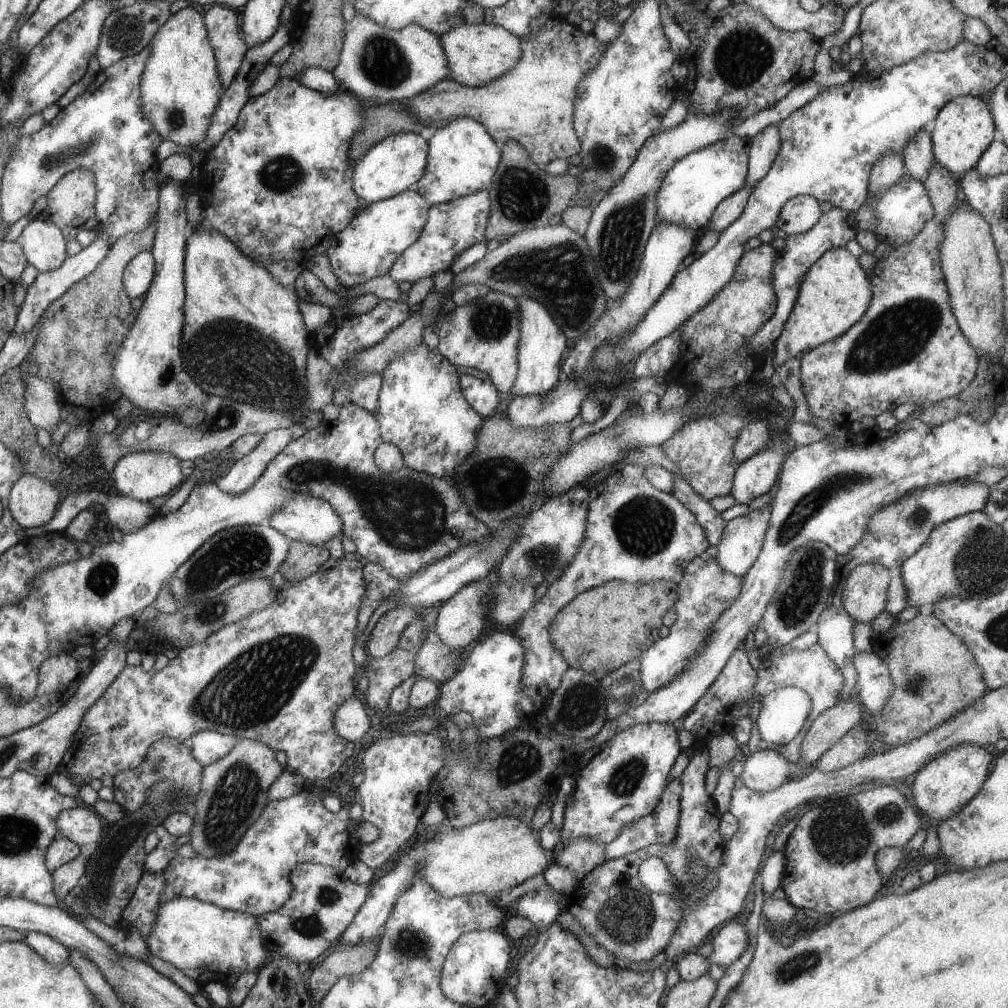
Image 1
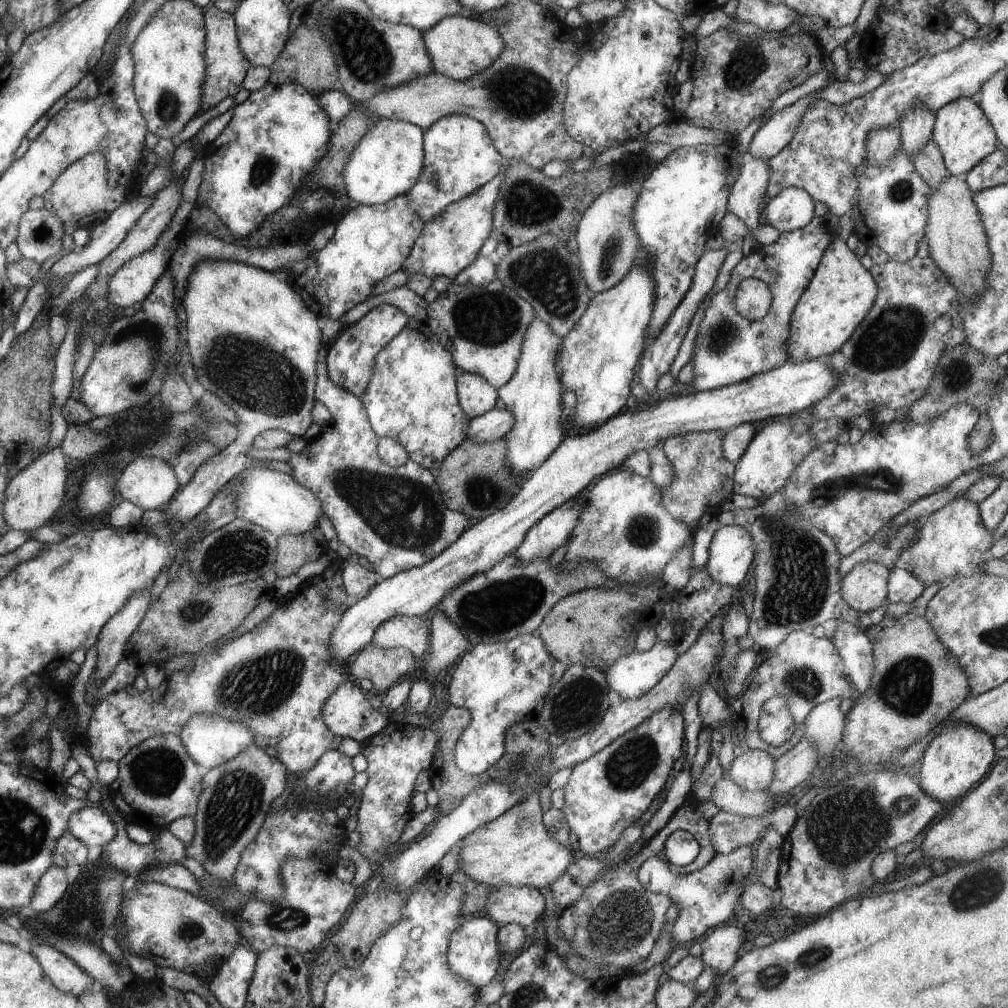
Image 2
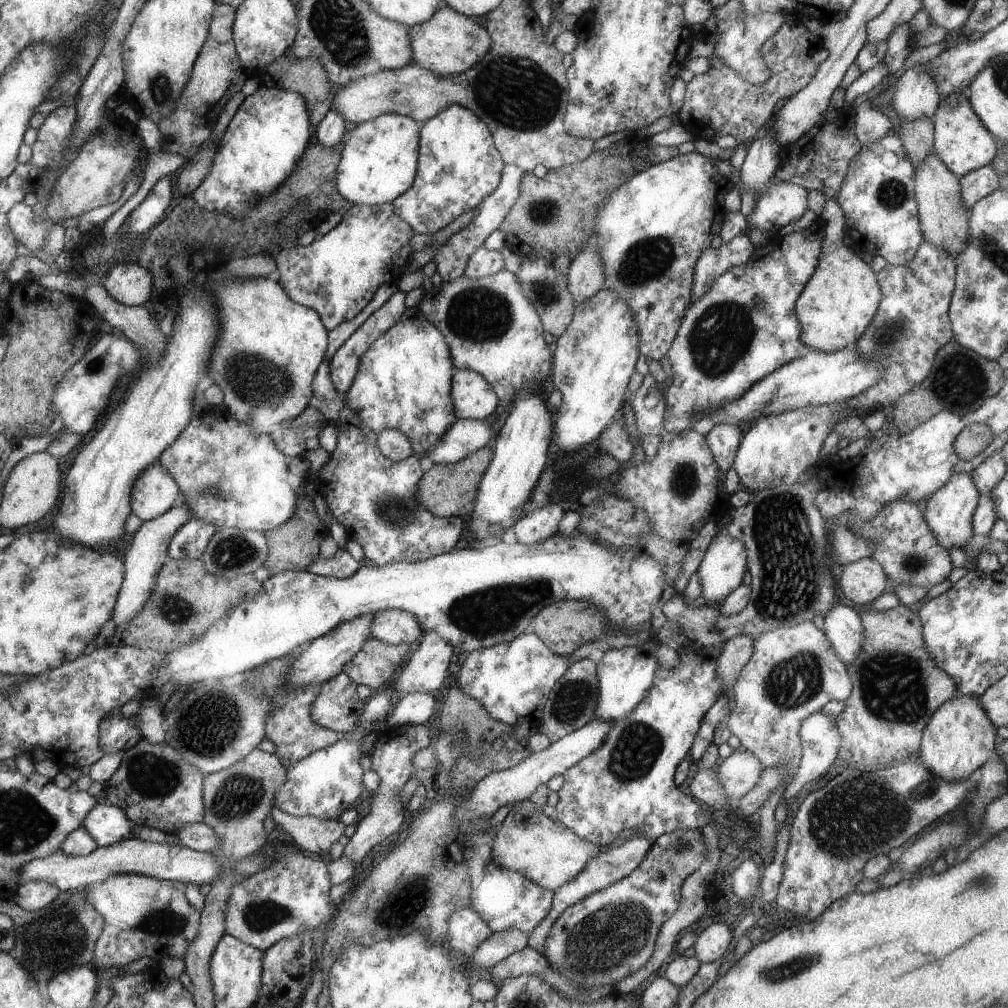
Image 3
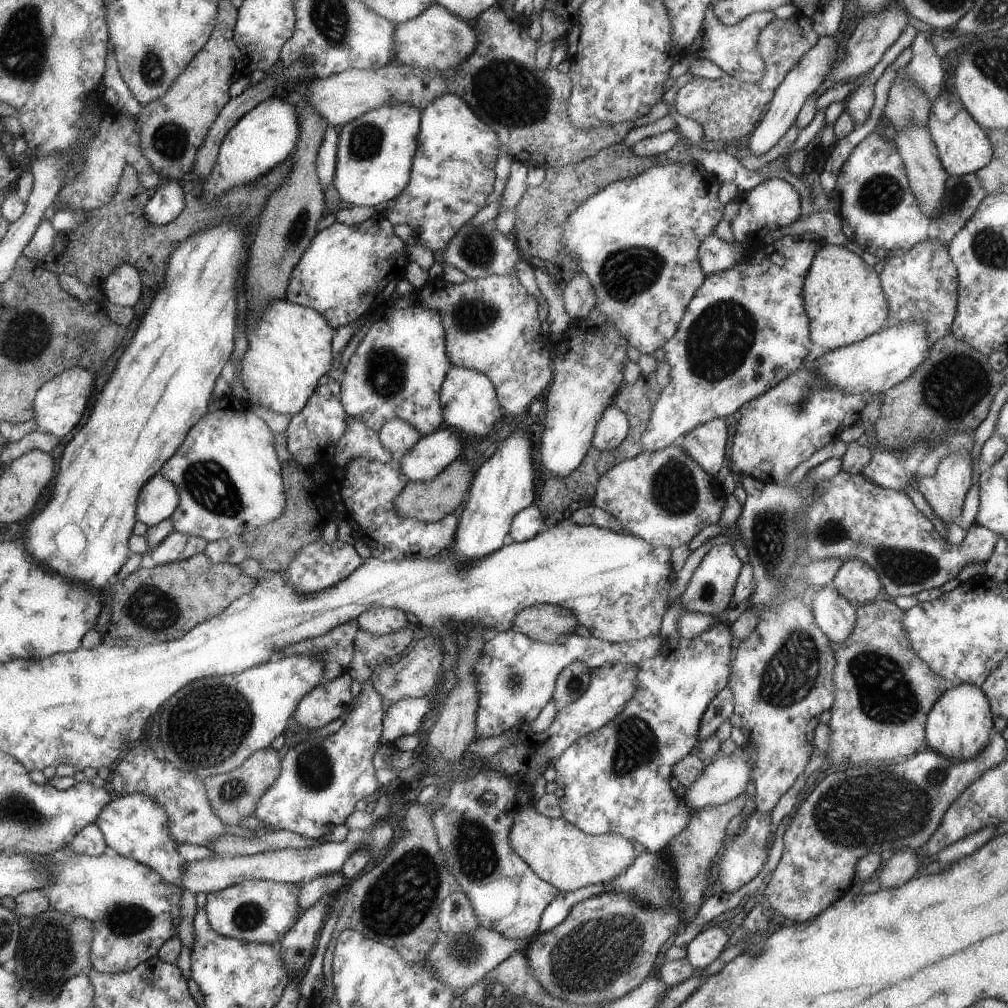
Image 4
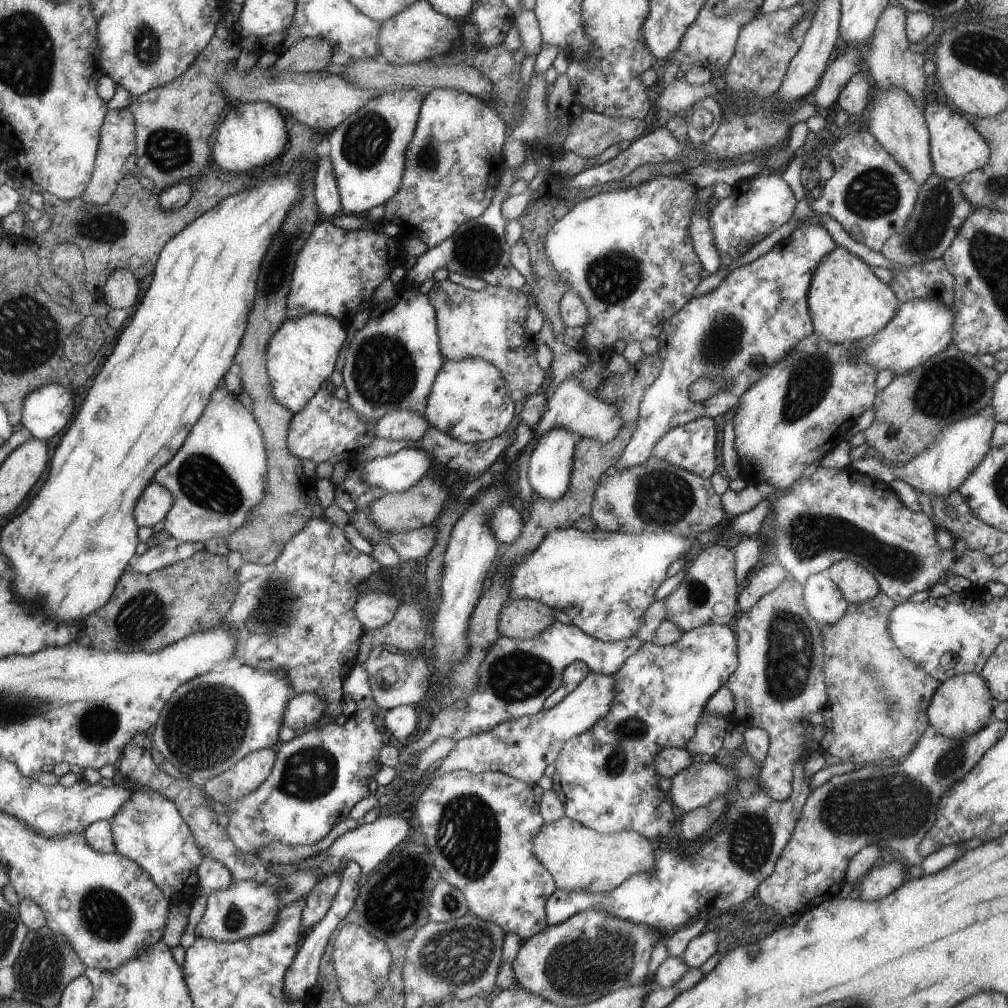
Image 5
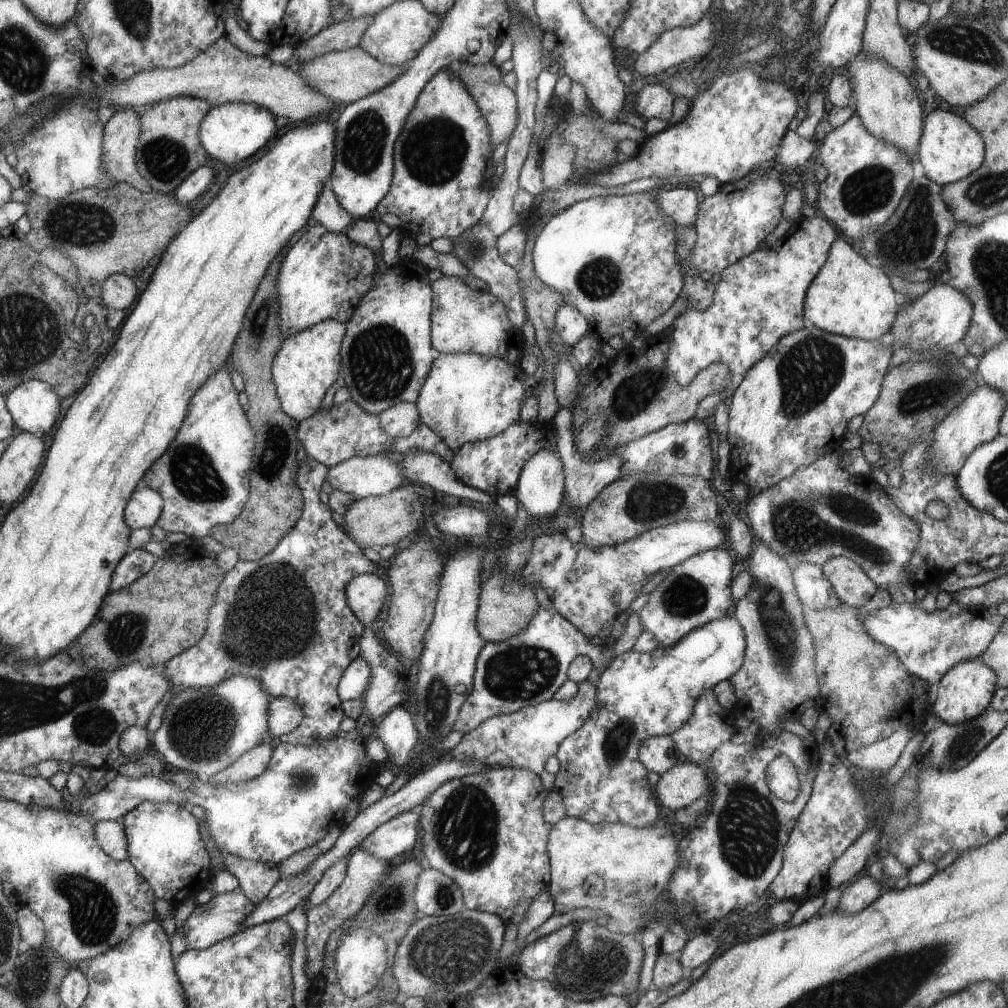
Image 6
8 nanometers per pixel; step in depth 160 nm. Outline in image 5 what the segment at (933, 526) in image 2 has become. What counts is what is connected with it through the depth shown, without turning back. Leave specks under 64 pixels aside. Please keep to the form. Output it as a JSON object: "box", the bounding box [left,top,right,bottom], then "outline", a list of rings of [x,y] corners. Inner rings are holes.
{"box":[850,408,997,497],"outline":[[[988,408],[944,427],[937,434],[936,440],[932,441],[920,456],[913,458],[905,465],[897,464],[895,466],[894,464],[881,462],[878,458],[866,456],[853,460],[850,463],[850,468],[886,484],[889,484],[891,480],[900,479],[928,496],[947,497],[954,491],[958,491],[958,487],[968,478],[971,471],[980,464],[985,454],[991,449],[990,439],[997,422],[994,416],[986,416],[986,410]]]}

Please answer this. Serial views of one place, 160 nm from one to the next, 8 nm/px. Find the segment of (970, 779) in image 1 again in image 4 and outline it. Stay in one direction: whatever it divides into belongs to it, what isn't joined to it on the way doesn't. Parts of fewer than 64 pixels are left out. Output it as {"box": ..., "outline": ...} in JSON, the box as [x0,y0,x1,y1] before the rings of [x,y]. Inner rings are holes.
{"box":[925,683,994,761],"outline":[[[970,683],[953,686],[940,695],[928,713],[925,722],[926,746],[947,759],[967,761],[975,757],[990,742],[994,721],[988,697],[981,687]]]}

